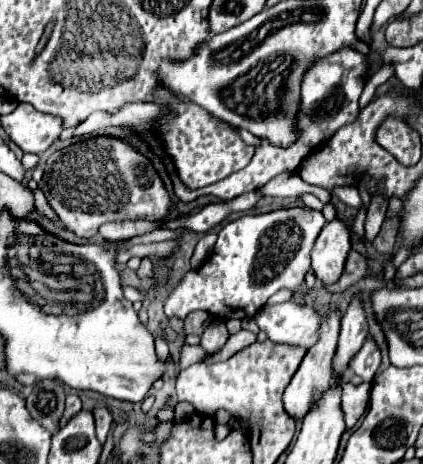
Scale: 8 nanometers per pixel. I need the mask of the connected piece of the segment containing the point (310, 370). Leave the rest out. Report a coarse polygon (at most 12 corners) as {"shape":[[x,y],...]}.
{"shape":[[326,314],[320,340],[284,390],[284,410],[302,420],[330,386],[340,314]]}

